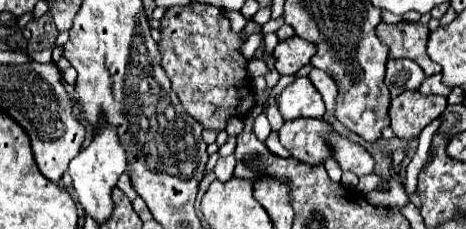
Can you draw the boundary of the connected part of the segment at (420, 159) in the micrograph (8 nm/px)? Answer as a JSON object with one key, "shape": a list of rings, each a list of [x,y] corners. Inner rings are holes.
{"shape":[[[437,117],[435,121],[432,121],[427,125],[418,138],[417,151],[406,168],[406,181],[404,188],[409,195],[417,192],[418,175],[427,163],[431,139],[437,129],[439,129],[439,125],[441,125],[441,117]]]}

